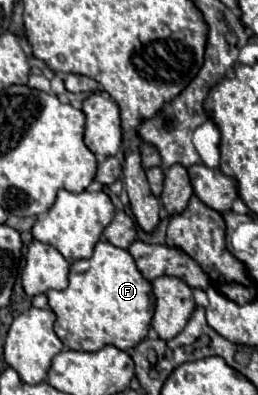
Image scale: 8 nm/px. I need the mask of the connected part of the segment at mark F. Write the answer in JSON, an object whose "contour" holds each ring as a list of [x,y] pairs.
{"contour":[[[106,240],[94,248],[94,256],[76,260],[70,266],[70,284],[66,290],[46,292],[50,308],[56,312],[54,332],[70,350],[96,352],[108,344],[130,350],[146,338],[154,316],[152,284],[140,274],[128,250]]]}

